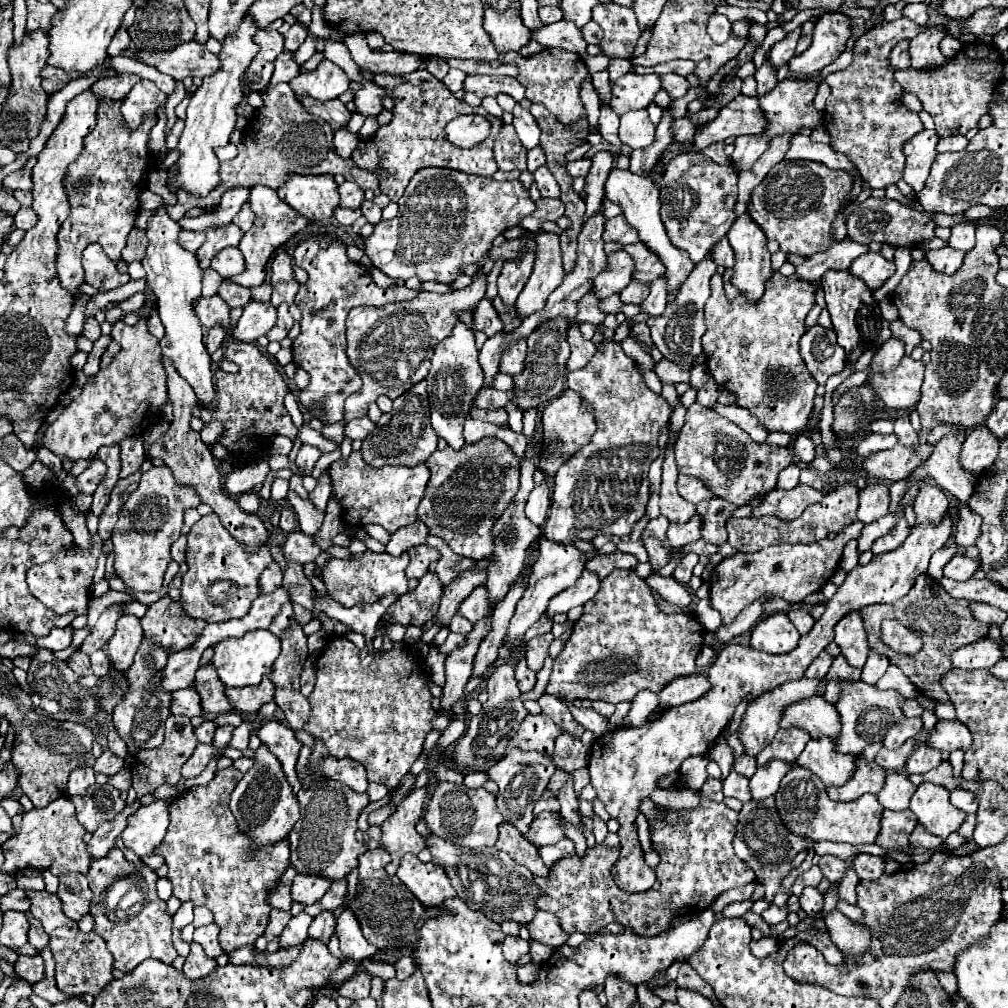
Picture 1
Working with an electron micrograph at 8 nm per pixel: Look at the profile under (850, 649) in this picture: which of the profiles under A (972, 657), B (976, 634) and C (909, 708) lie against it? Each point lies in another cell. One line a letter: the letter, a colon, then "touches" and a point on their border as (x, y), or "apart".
A: apart
B: touches (864, 631)
C: apart

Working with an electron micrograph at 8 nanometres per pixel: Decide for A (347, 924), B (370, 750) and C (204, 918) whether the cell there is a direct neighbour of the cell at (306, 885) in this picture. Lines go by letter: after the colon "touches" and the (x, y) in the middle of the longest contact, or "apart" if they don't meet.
A: apart
B: apart
C: apart

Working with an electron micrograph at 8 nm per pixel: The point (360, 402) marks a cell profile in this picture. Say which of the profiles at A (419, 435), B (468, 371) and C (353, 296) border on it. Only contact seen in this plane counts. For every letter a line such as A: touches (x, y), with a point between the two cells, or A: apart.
A: touches (413, 385)
B: touches (435, 347)
C: touches (347, 355)

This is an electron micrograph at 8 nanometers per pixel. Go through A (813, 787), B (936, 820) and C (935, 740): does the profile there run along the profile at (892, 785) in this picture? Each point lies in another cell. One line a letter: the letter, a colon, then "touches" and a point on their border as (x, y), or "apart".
A: touches (879, 802)
B: touches (911, 797)
C: apart

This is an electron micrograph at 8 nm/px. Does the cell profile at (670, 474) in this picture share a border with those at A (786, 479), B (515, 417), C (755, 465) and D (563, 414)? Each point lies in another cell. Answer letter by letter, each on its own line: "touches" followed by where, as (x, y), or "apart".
A: apart
B: apart
C: touches (674, 458)
D: apart

